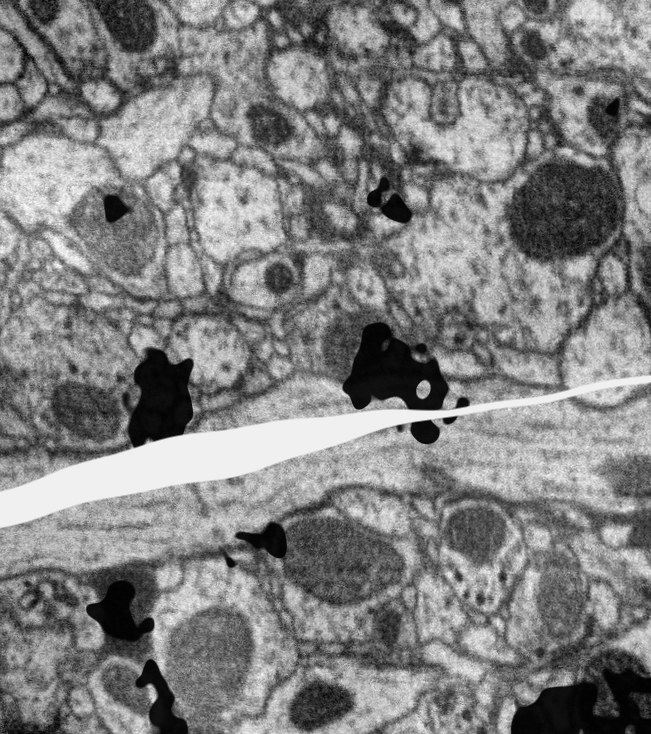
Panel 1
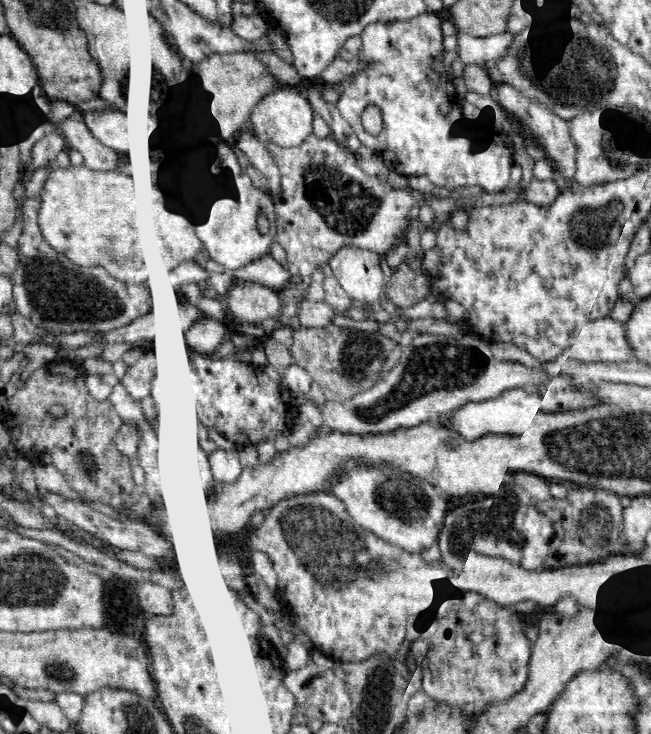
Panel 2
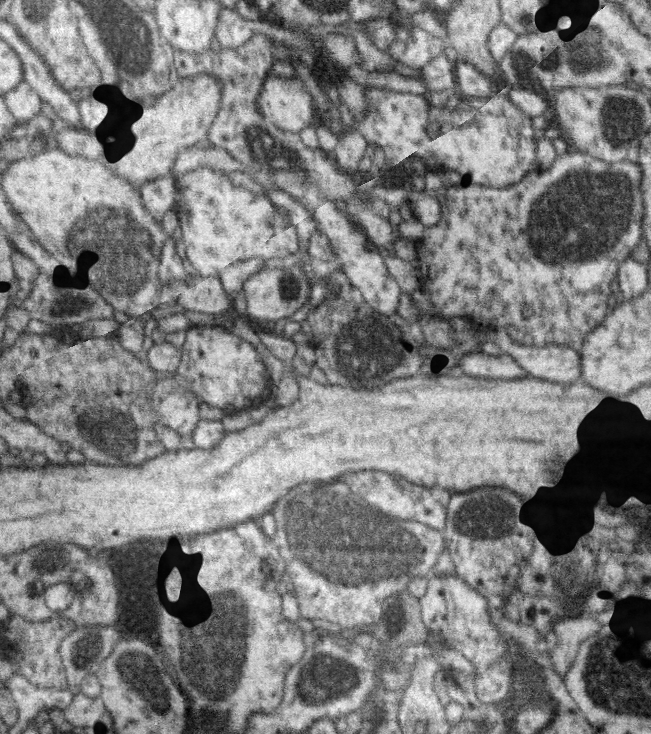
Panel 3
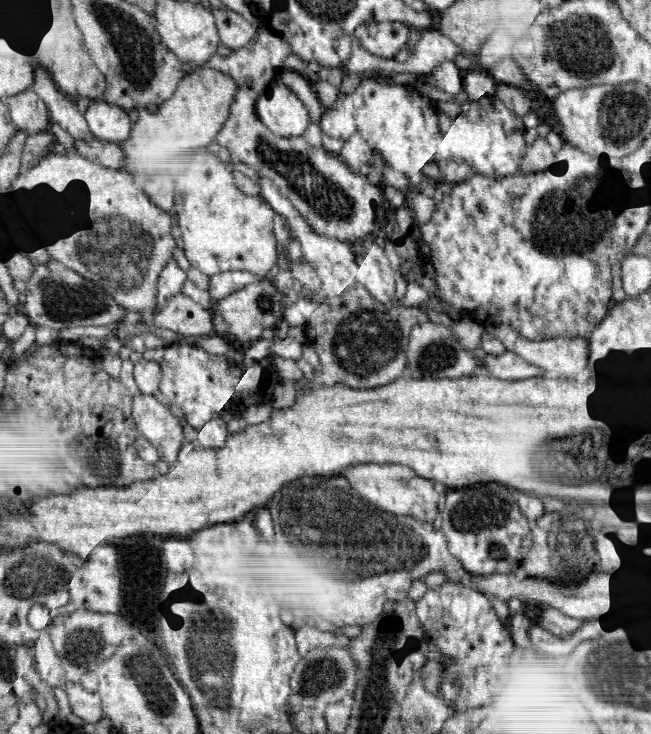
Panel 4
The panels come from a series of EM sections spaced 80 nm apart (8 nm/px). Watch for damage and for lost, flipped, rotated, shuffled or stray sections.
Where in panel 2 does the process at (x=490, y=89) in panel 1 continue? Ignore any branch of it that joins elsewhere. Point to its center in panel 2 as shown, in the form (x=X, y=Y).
(x=422, y=135)

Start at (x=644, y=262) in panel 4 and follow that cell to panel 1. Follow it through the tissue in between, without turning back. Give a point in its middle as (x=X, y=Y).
(x=612, y=270)

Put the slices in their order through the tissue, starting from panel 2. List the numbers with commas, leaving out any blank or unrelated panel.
2, 4, 3, 1

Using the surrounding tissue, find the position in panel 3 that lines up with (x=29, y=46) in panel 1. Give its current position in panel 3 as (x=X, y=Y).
(x=19, y=56)

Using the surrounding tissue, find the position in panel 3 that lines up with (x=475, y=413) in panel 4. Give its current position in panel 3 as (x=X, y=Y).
(x=477, y=417)

